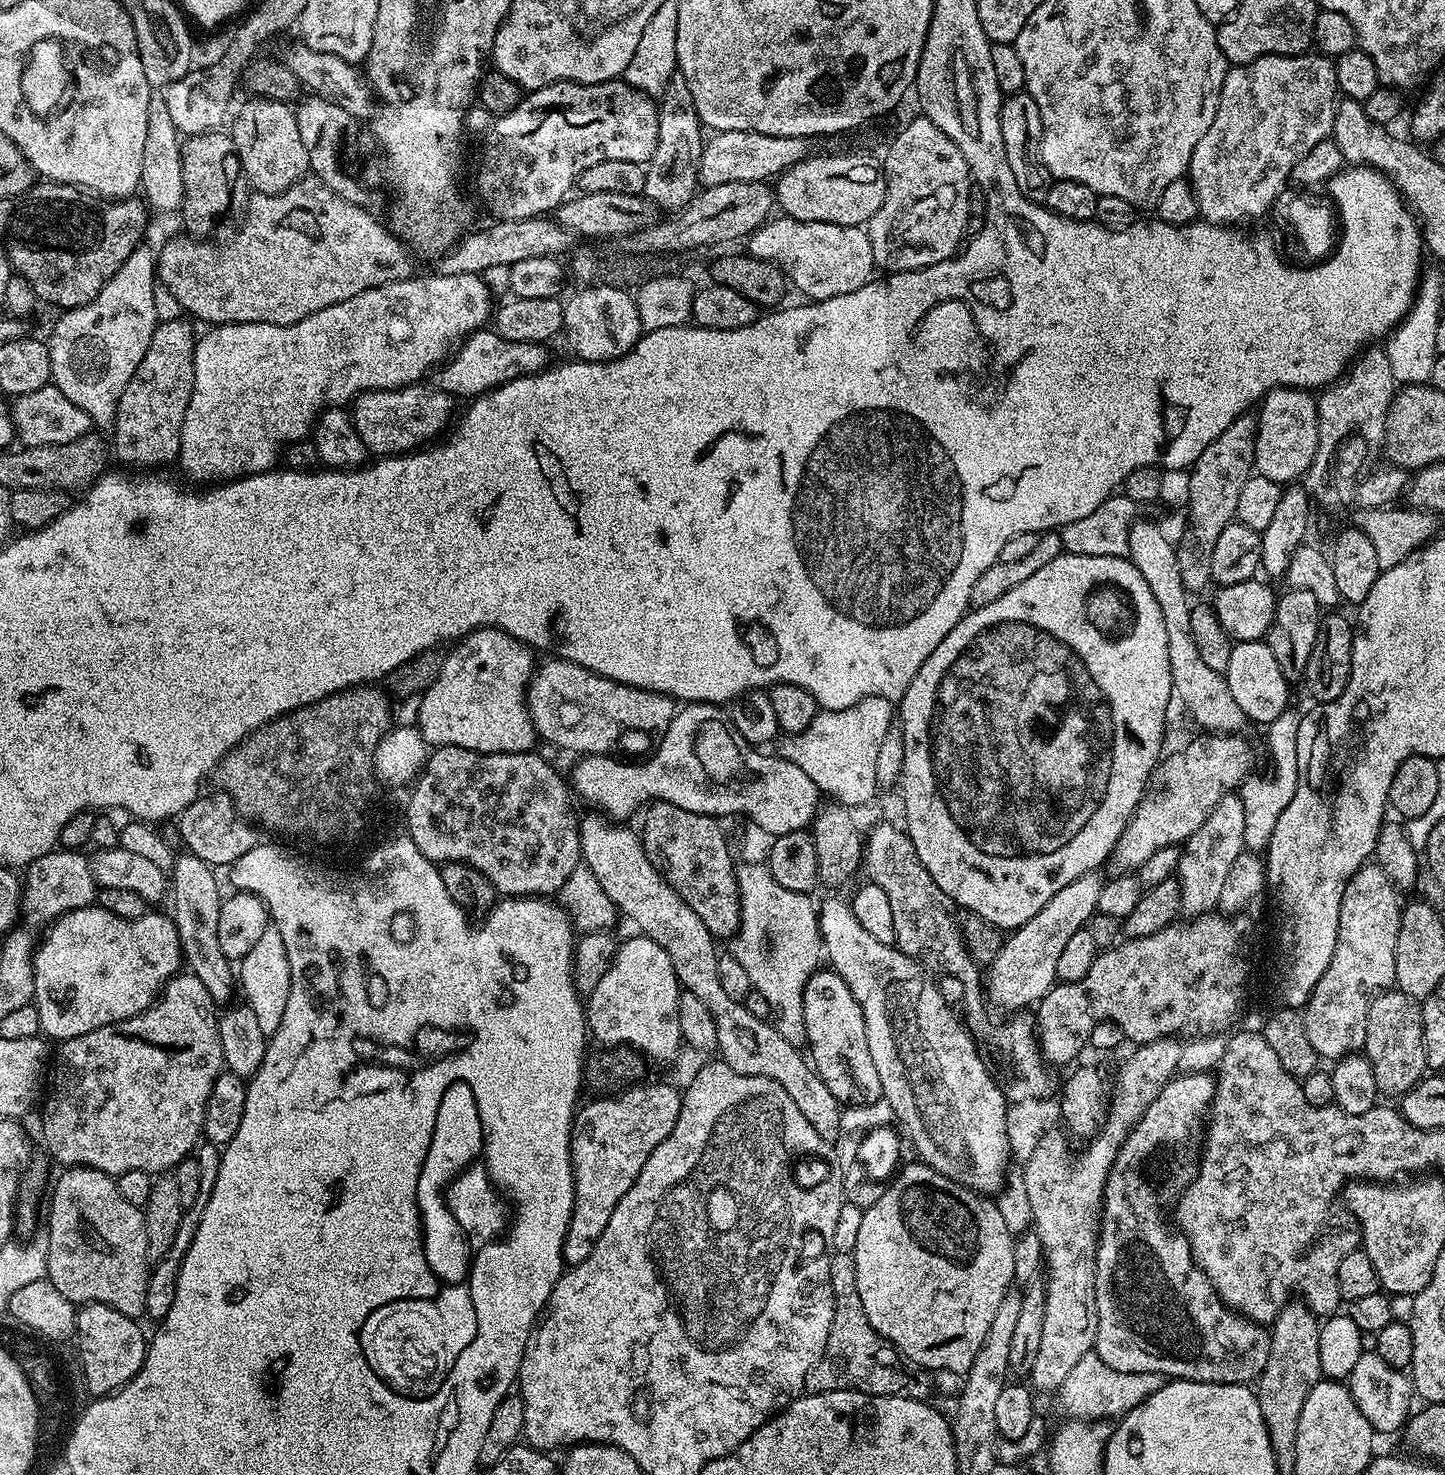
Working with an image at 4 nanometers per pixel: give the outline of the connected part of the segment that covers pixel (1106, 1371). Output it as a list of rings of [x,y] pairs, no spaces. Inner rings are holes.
[[[1092,1349],[1084,1354],[1080,1362],[1070,1371],[1058,1391],[1058,1397],[1061,1408],[1071,1419],[1110,1420],[1119,1418],[1140,1405],[1150,1394],[1160,1390],[1165,1382],[1165,1377],[1153,1372],[1114,1370],[1098,1357],[1095,1349]]]

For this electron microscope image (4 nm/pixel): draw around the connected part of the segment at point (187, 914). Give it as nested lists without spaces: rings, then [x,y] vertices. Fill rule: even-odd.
[[[189,852],[177,855],[170,873],[170,900],[172,896],[172,921],[178,930],[183,963],[202,986],[209,991],[217,1004],[229,1003],[236,990],[236,978],[231,961],[225,959],[218,941],[218,910],[222,899],[213,867]]]

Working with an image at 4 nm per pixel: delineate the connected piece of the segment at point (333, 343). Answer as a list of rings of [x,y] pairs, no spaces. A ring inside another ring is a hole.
[[[419,274],[413,275],[407,280],[389,280],[387,284],[384,284],[380,288],[371,288],[366,290],[362,294],[358,294],[354,298],[346,298],[346,302],[341,304],[335,304],[334,306],[326,306],[326,310],[318,310],[318,314],[310,314],[306,318],[302,318],[298,322],[293,324],[222,324],[219,326],[212,326],[207,329],[208,333],[205,336],[201,335],[196,342],[196,349],[194,350],[194,390],[190,394],[190,406],[186,406],[186,418],[182,422],[182,434],[180,435],[180,454],[178,457],[178,468],[181,468],[186,475],[192,480],[197,480],[197,485],[208,486],[213,482],[227,482],[229,480],[238,480],[242,476],[253,476],[259,472],[271,472],[277,467],[278,461],[281,459],[282,453],[287,449],[289,444],[292,444],[295,440],[305,439],[311,433],[316,417],[320,415],[322,409],[325,406],[344,406],[349,402],[356,399],[362,392],[372,392],[375,388],[404,388],[408,384],[414,384],[425,379],[424,371],[427,368],[435,369],[437,366],[443,365],[446,357],[461,343],[462,339],[465,339],[468,335],[471,335],[475,331],[479,331],[485,324],[483,324],[487,318],[489,321],[492,305],[492,295],[489,288],[486,286],[483,277],[479,274],[450,274],[445,276],[443,274],[435,274],[436,276],[419,276]]]

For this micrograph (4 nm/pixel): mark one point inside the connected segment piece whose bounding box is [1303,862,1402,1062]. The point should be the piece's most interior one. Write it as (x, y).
(1336, 1014)

